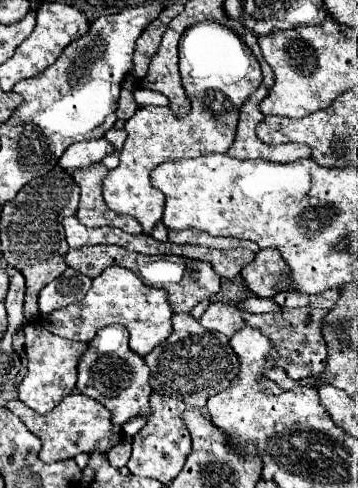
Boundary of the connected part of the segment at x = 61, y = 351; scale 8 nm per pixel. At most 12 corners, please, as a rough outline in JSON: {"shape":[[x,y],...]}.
{"shape":[[27,323],[19,399],[49,413],[77,383],[87,343]]}

